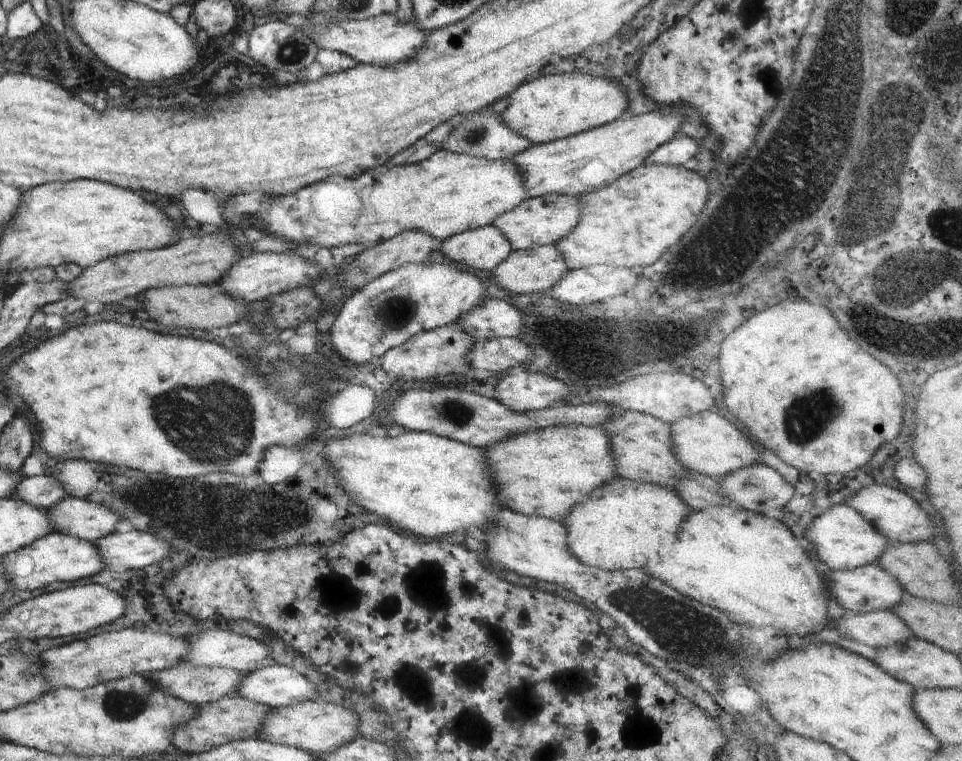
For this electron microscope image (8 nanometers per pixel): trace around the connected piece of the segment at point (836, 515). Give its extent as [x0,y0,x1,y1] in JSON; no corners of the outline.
[804,503,898,571]

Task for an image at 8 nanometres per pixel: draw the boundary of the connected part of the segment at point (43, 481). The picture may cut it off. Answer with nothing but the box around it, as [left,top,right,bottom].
[10,475,67,510]

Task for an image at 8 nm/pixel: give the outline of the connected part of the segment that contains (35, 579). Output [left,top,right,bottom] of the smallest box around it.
[1,531,106,590]

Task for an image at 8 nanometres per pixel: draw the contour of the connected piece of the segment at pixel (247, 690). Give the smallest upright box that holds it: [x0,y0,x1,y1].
[235,659,319,709]

